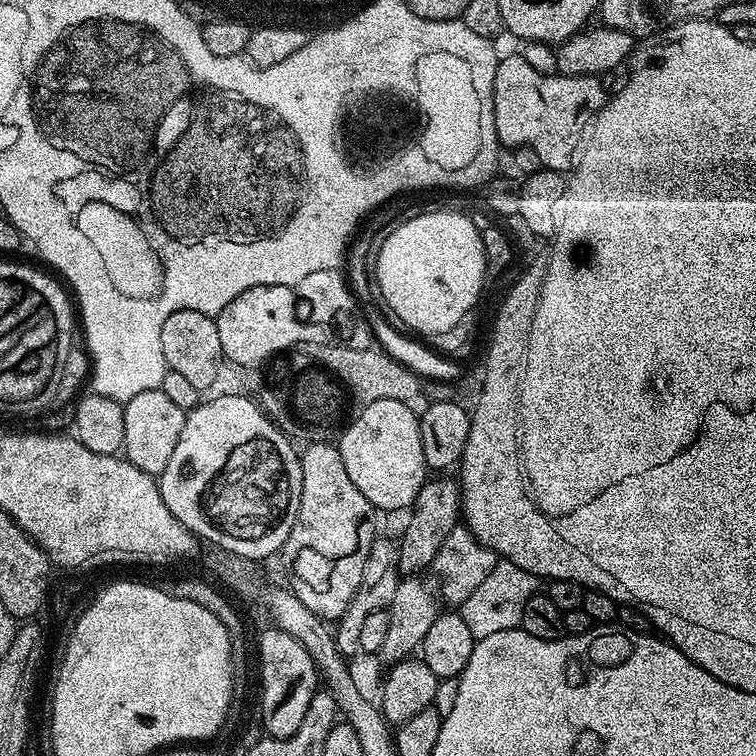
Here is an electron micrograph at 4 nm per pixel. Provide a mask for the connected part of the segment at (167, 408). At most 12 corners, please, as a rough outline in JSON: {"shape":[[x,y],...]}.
{"shape":[[160,388],[123,401],[123,455],[159,477],[185,409]]}

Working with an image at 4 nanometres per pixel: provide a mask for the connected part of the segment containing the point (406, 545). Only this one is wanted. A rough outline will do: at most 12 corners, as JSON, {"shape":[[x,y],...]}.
{"shape":[[455,479],[425,481],[398,540],[401,575],[431,567],[461,510]]}

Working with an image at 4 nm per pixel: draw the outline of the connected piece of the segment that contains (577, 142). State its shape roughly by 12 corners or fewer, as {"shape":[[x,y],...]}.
{"shape":[[501,55],[494,126],[545,169],[571,169],[605,103],[595,76]]}

